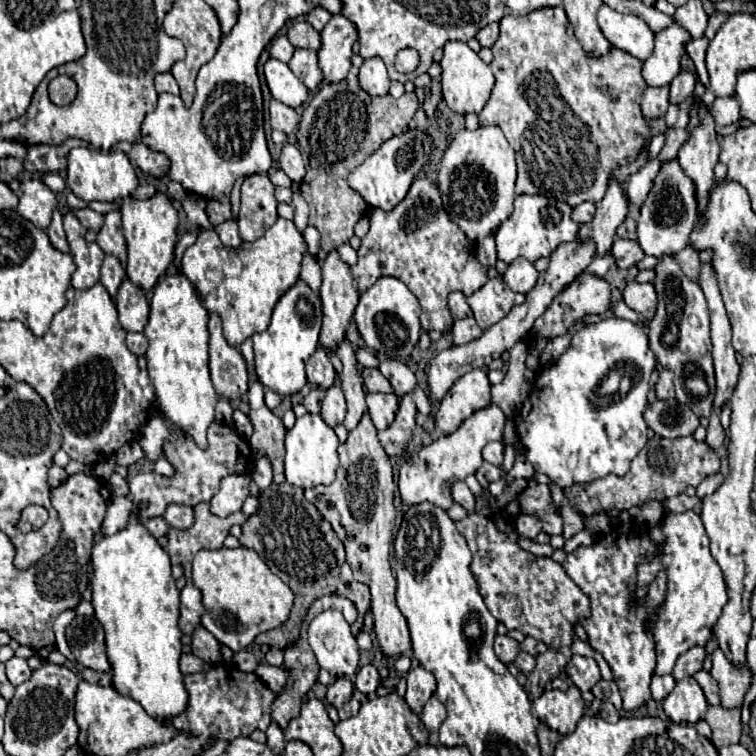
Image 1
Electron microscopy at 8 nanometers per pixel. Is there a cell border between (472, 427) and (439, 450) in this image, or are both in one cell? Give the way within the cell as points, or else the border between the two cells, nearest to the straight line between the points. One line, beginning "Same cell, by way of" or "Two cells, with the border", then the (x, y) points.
Same cell, by way of (457, 442)

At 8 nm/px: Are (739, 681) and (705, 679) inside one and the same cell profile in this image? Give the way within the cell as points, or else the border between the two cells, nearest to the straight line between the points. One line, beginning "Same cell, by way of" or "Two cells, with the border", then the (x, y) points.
Two cells, with the border (710, 672), (711, 676), (713, 676), (713, 678), (715, 678), (715, 680), (717, 680), (718, 682), (721, 697), (721, 705)

